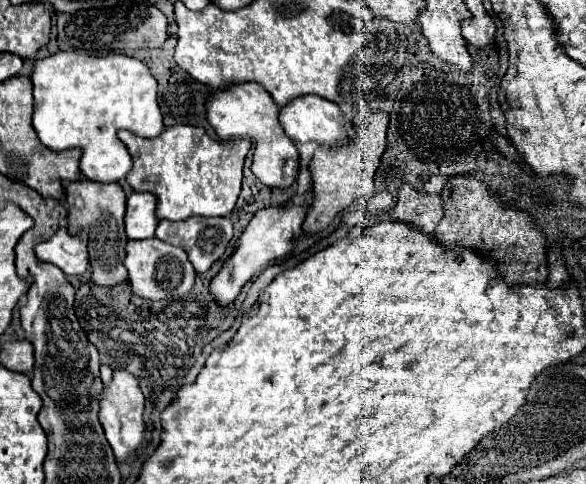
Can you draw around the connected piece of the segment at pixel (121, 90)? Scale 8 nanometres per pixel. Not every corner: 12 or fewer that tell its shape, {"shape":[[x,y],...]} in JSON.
{"shape":[[140,59],[34,63],[32,125],[90,181],[132,169],[118,129],[164,131]]}

